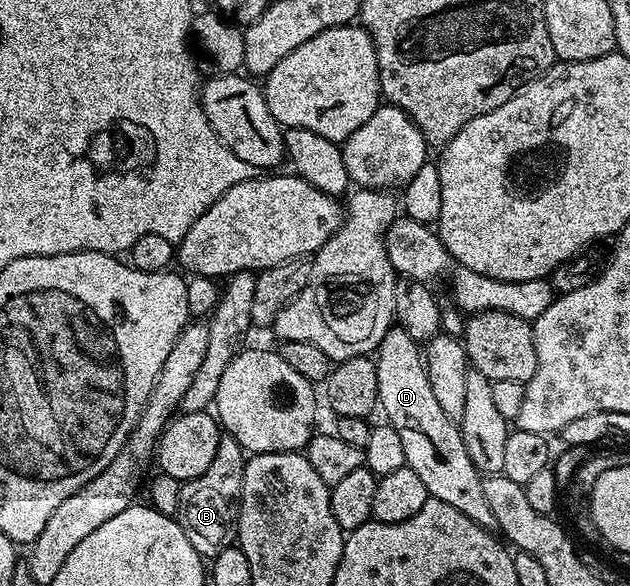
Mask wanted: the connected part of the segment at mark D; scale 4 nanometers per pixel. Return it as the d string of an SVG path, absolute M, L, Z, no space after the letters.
M392 327L386 332L376 350L376 379L379 408L381 412L384 411L387 424L392 426L396 435L403 441L406 466L423 480L427 494L435 501L448 503L478 525L491 531L497 530L496 517L484 496L483 476L468 456L461 428L457 422L445 415L440 403L433 397L423 350L419 342L414 341L412 335L408 335L408 331Z

